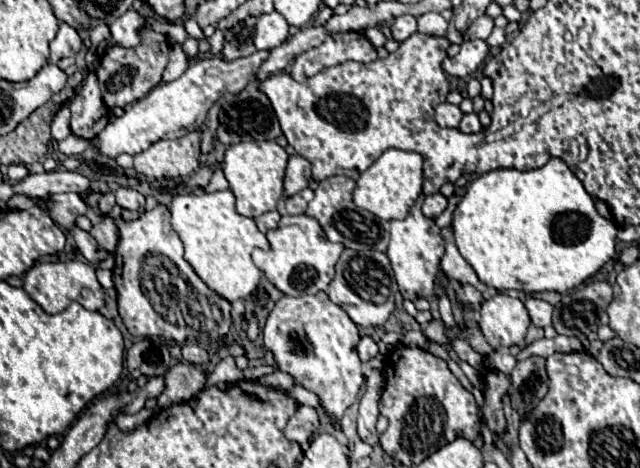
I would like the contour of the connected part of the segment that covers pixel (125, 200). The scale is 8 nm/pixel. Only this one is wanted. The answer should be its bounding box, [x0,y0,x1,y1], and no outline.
[114,187,144,209]

